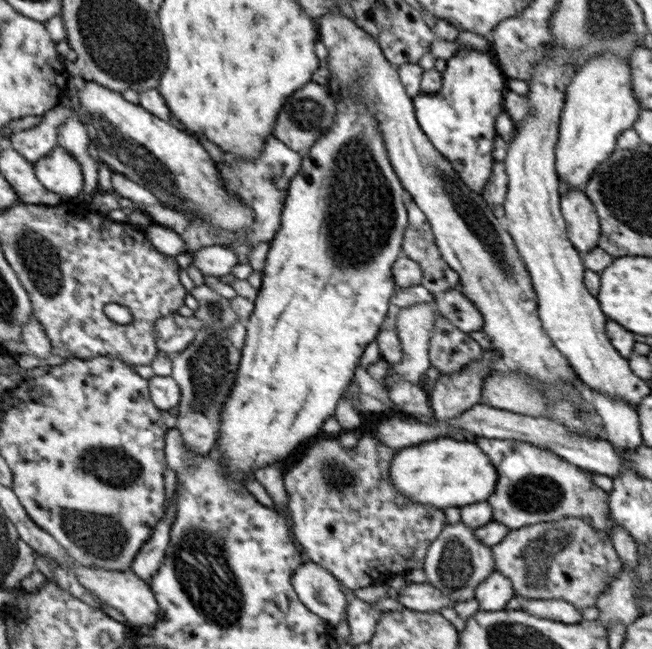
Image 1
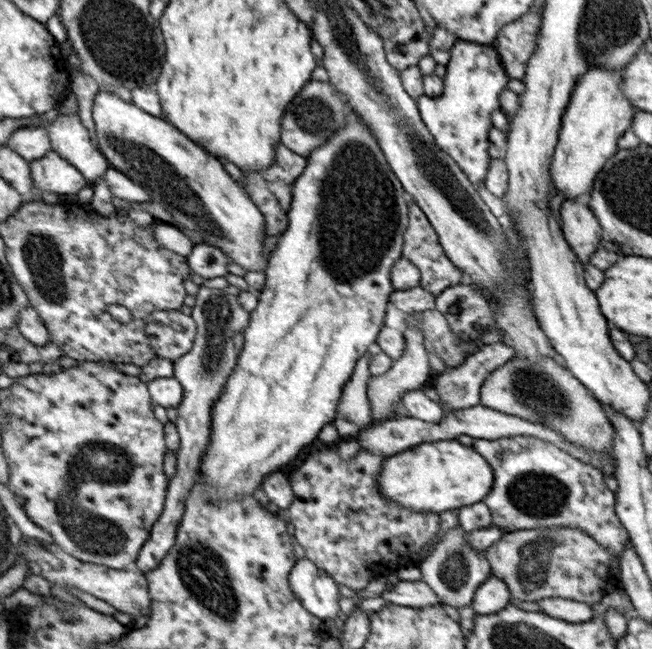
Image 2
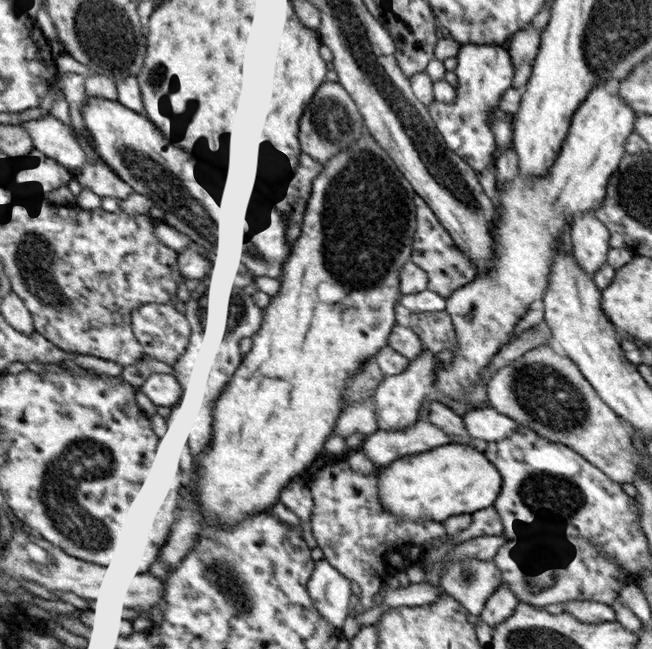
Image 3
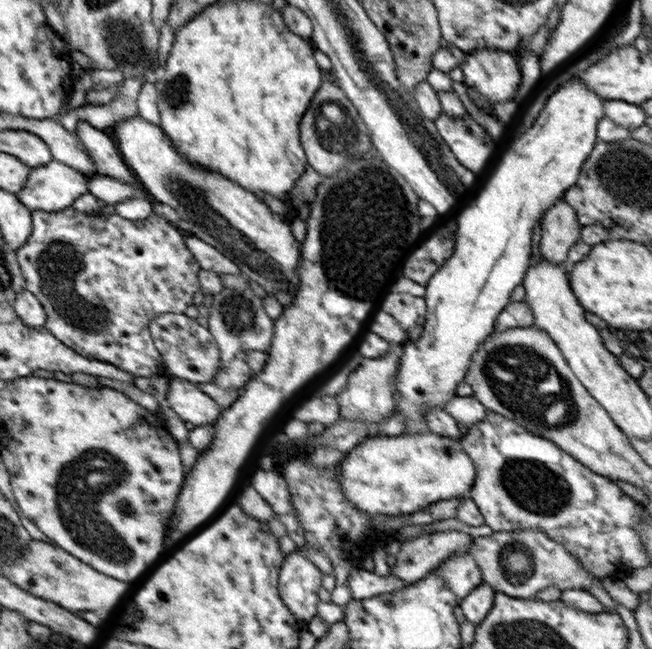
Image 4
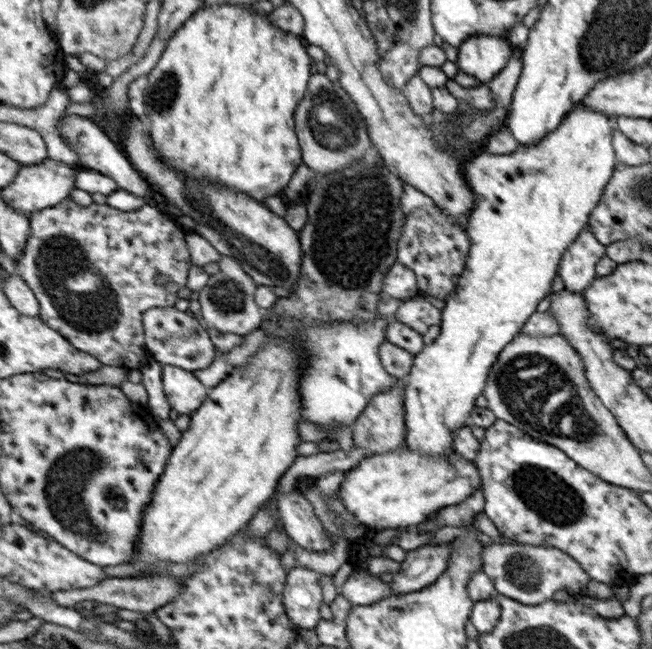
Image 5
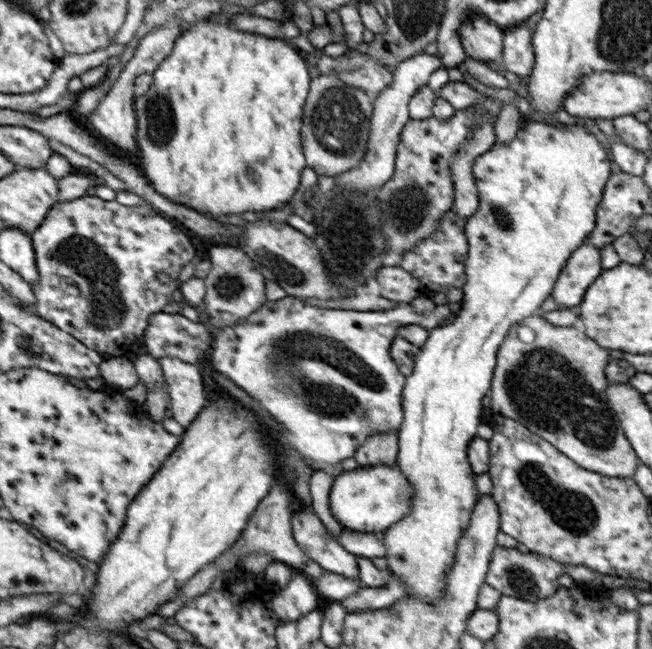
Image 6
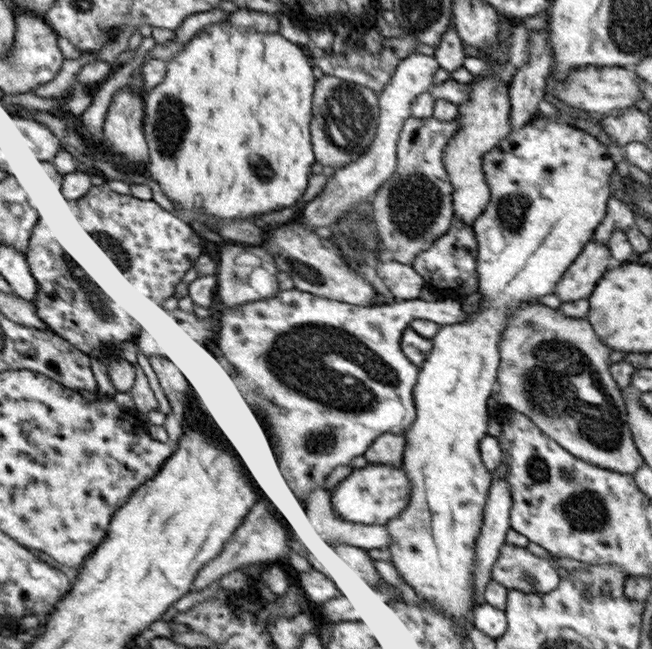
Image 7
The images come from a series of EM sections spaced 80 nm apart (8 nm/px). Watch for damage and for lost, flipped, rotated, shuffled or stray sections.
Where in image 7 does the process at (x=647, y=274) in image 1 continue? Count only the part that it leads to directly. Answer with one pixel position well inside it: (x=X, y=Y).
(x=634, y=308)

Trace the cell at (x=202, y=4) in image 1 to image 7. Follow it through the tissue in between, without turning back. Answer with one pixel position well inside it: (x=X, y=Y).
(x=230, y=134)

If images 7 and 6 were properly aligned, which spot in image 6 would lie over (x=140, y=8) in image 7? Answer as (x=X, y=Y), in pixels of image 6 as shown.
(x=130, y=15)

